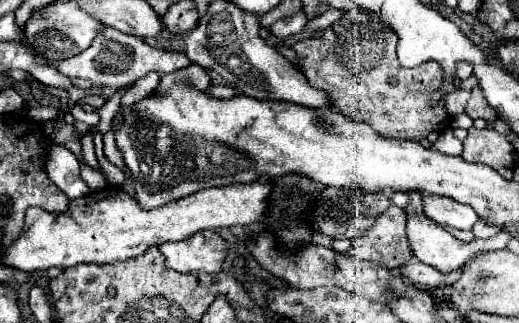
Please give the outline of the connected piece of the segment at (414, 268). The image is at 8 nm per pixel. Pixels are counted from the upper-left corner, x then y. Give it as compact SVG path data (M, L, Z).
M412 259L406 267L400 269L400 273L410 279L416 287L428 287L428 289L436 289L436 287L446 287L454 284L461 276L462 268L453 271L451 274L445 275L436 271L434 267L428 267L424 263L420 263L418 259Z

